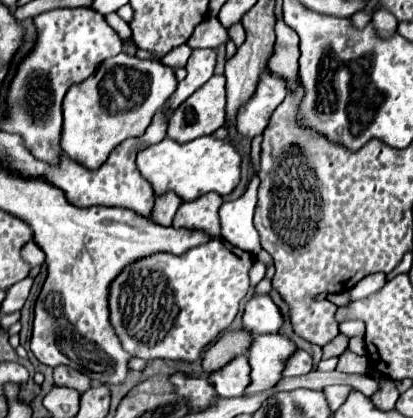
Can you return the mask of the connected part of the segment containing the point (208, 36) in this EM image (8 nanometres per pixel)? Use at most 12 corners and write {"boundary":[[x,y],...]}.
{"boundary":[[208,16],[188,40],[190,48],[218,48],[228,32]]}

